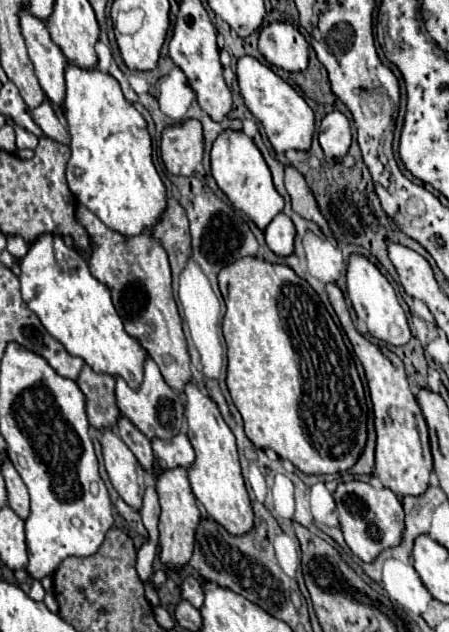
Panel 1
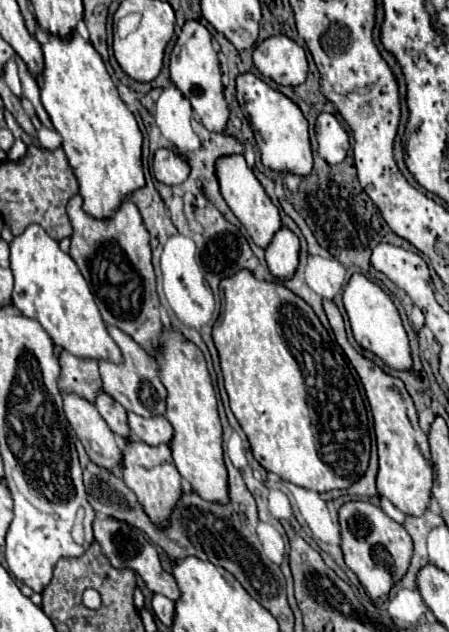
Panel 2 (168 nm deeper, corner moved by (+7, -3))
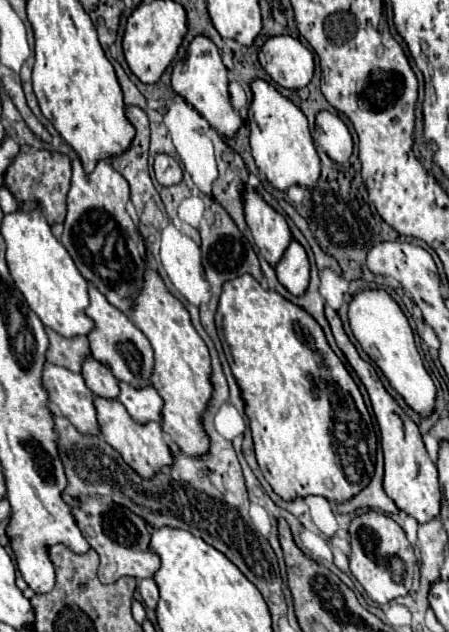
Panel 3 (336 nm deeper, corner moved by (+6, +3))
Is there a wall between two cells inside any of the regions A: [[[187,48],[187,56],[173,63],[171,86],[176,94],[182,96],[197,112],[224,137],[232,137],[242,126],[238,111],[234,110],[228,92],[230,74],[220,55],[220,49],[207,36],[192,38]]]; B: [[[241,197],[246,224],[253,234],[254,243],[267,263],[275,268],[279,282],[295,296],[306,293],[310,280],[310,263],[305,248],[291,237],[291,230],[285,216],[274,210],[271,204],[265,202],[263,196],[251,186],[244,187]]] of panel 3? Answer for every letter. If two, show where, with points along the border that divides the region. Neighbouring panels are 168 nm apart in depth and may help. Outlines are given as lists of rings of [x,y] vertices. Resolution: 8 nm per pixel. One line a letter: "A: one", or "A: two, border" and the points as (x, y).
A: one
B: two, border (292, 238), (284, 252), (275, 266)

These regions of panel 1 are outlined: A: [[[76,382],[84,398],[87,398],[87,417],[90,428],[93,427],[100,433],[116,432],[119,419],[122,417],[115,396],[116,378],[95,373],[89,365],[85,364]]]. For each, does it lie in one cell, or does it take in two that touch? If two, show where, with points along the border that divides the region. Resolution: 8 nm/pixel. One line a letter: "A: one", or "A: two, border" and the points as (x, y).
A: one

